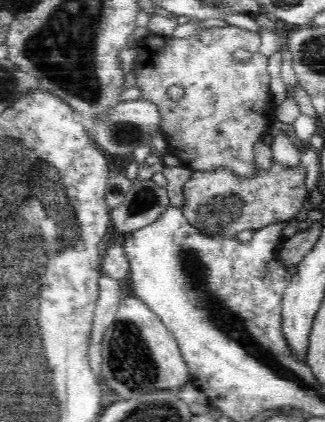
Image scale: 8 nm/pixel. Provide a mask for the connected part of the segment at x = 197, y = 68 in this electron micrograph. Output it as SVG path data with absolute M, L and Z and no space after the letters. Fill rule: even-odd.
M237 26L209 27L185 39L151 34L138 42L135 75L137 87L141 89L140 99L152 103L161 114L160 127L168 141L167 153L175 155L183 167L194 171L229 168L240 176L249 177L257 169L255 143L262 141L267 129L273 127L271 117L277 106L269 95L268 57L260 52L259 33ZM237 49L249 51L249 59L235 59ZM171 85L184 89L184 95L176 101L169 97Z

